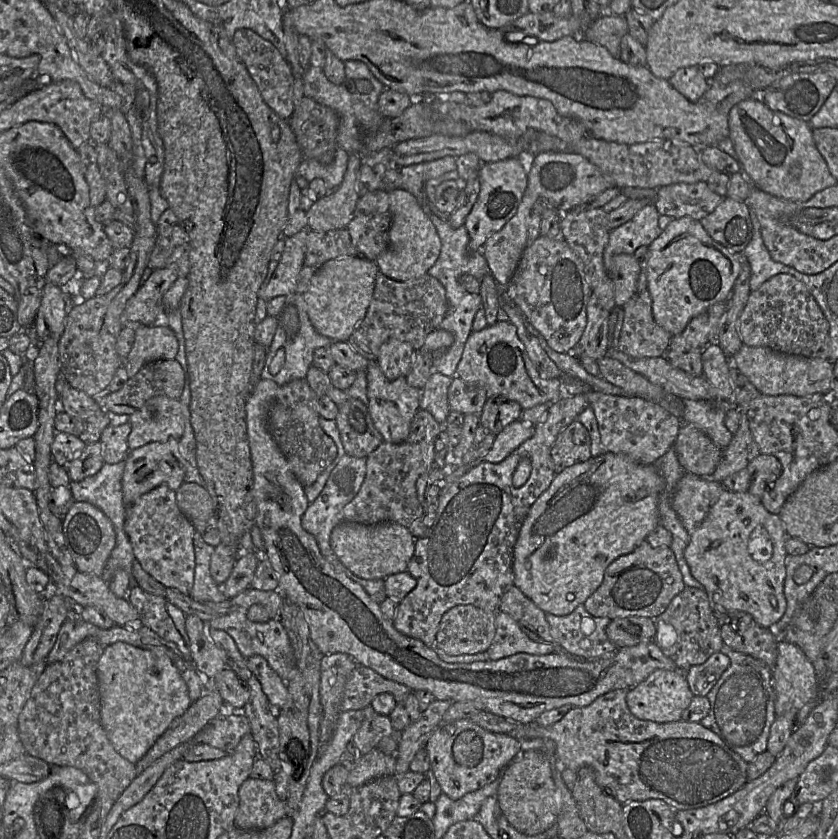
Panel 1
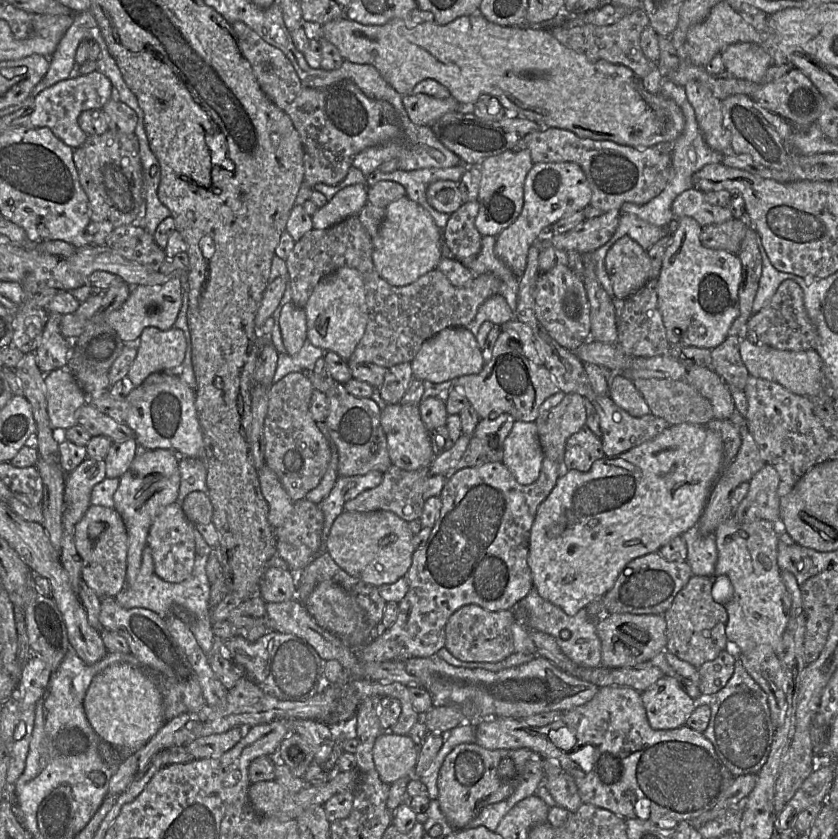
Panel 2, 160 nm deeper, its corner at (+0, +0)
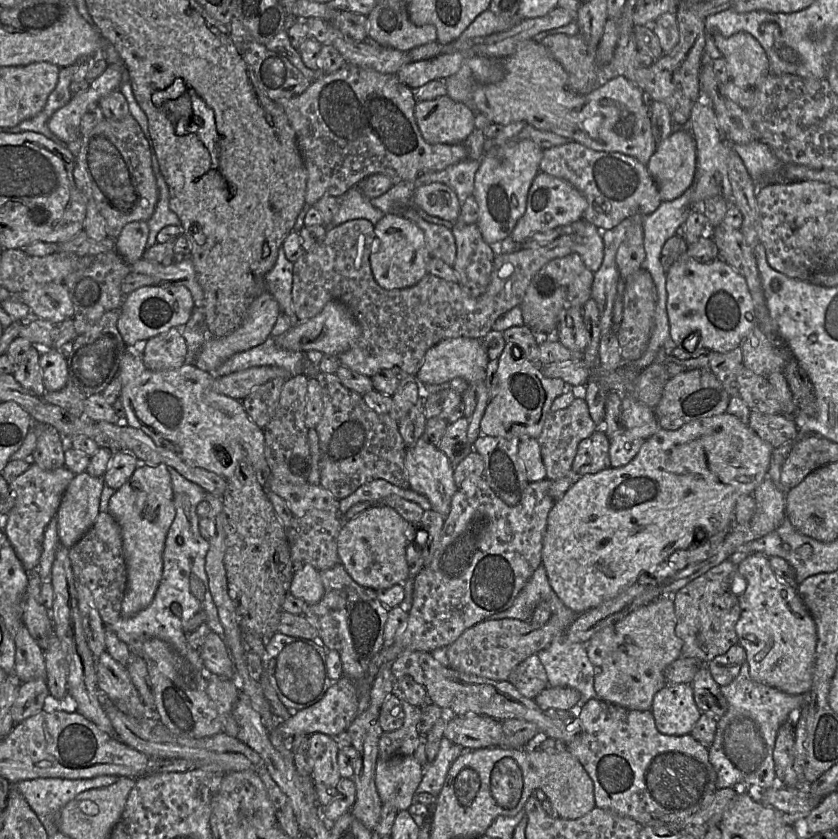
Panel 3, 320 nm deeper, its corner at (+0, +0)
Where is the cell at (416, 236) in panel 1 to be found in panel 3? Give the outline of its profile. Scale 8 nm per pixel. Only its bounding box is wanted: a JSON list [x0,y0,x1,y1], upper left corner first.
[370,214,431,290]

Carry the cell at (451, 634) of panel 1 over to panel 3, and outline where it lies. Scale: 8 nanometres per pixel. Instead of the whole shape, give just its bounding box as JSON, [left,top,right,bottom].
[447,619,562,681]

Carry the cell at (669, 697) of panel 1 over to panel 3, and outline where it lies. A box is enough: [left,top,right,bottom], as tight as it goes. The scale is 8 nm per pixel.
[651,684,702,736]

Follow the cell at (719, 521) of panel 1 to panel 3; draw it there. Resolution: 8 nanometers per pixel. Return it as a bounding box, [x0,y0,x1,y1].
[735,552,817,695]

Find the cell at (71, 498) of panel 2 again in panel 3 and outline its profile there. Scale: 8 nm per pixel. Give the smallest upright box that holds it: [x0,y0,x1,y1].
[55,471,104,549]

